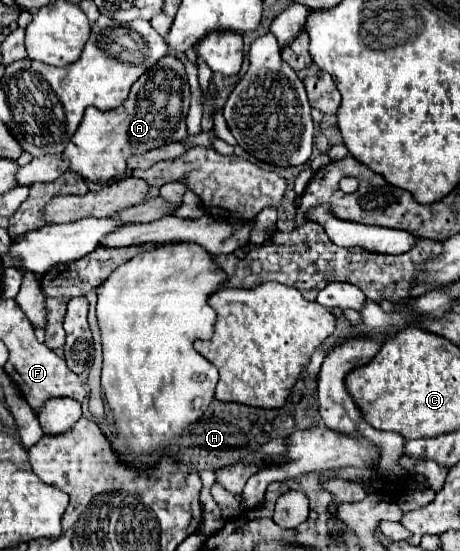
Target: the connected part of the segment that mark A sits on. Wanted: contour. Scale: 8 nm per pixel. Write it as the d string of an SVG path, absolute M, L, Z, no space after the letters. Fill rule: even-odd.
M168 53L132 85L130 97L118 109L98 111L96 107L88 107L62 157L70 163L70 171L78 173L82 179L92 183L108 183L114 177L124 175L128 157L144 155L146 151L166 143L184 141L188 137L188 107L190 87L184 65Z

